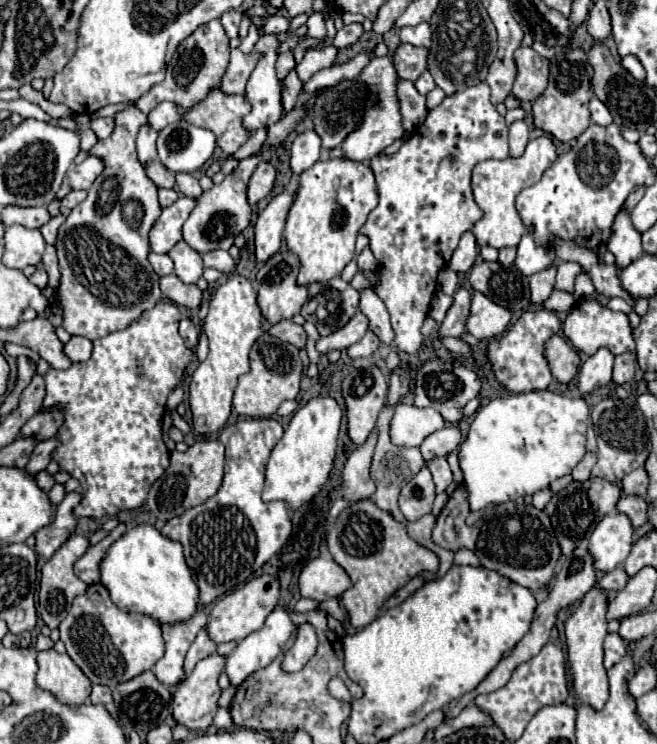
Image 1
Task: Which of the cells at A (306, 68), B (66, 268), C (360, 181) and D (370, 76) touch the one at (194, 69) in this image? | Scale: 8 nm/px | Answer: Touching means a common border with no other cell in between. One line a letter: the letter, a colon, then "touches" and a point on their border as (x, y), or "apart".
A: apart
B: touches (139, 109)
C: apart
D: apart

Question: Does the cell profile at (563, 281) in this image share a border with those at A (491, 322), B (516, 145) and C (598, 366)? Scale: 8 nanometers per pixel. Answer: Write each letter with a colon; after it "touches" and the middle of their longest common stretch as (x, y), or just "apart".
A: apart
B: apart
C: apart

